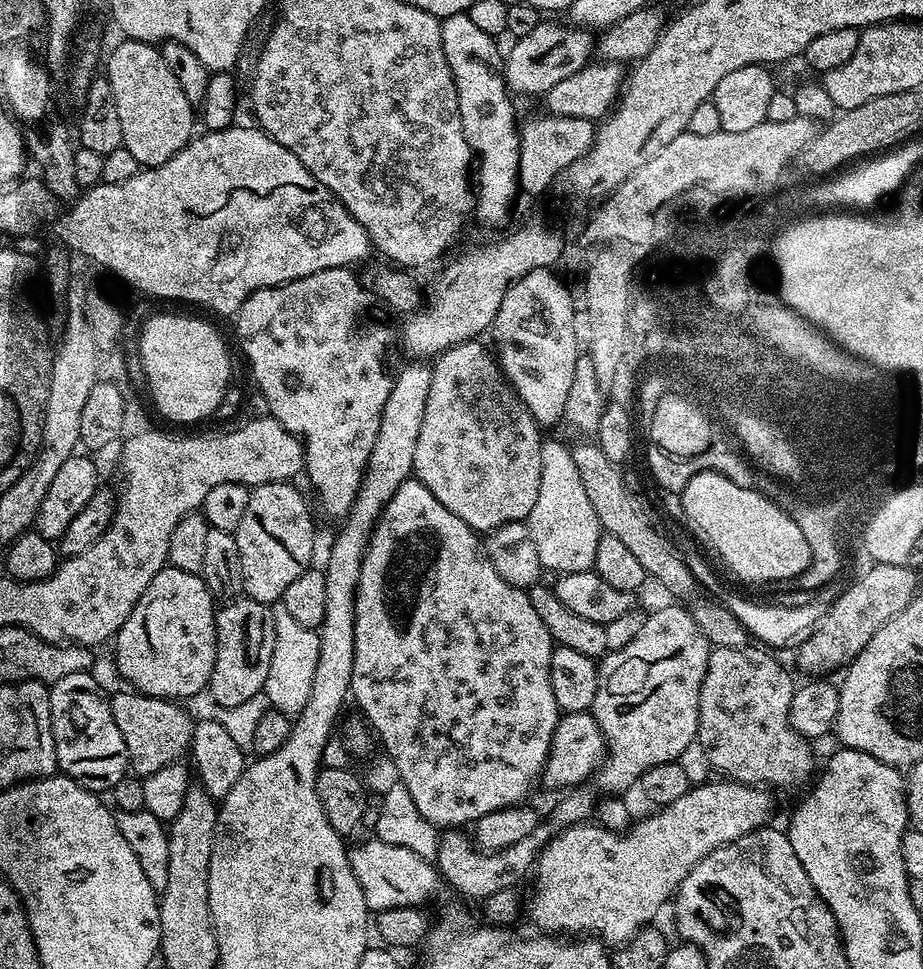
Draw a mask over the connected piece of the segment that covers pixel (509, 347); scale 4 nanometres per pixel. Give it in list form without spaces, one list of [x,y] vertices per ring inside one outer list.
[[[539,268],[516,280],[503,296],[490,329],[504,376],[537,424],[544,428],[563,421],[574,367],[580,359],[574,302],[554,273],[553,269]]]

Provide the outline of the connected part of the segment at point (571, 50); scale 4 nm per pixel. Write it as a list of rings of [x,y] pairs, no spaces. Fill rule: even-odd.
[[[542,22],[534,26],[533,32],[526,34],[526,38],[515,38],[511,41],[512,49],[509,52],[507,49],[502,60],[504,80],[508,83],[509,92],[521,92],[524,96],[546,94],[550,86],[558,86],[562,78],[578,74],[578,70],[589,64],[594,56],[593,33],[583,26],[565,24]]]

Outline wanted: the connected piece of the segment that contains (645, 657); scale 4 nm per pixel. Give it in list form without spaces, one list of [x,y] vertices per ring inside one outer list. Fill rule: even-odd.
[[[672,602],[669,608],[660,608],[644,621],[634,642],[609,651],[599,661],[598,690],[590,709],[592,717],[604,735],[606,755],[595,773],[594,781],[604,794],[624,794],[628,787],[635,785],[650,766],[671,764],[681,759],[680,755],[697,739],[696,731],[700,721],[700,691],[702,678],[706,678],[708,639],[698,630],[691,611],[679,608]]]

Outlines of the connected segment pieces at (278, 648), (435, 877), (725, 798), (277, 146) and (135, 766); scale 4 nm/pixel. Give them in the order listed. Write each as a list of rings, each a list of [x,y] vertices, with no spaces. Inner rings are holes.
[[[283,606],[273,607],[272,617],[276,623],[276,645],[270,658],[270,670],[266,674],[263,692],[271,707],[277,708],[289,718],[295,718],[300,715],[310,698],[314,666],[318,666],[320,633],[306,626],[298,626],[298,622],[290,618],[290,614]]]
[[[369,838],[365,844],[353,847],[350,855],[352,869],[373,913],[402,906],[414,908],[427,905],[426,902],[435,894],[436,887],[441,887],[442,880],[435,867],[429,861],[418,858],[414,850],[406,850],[402,846],[390,846],[390,842]]]
[[[727,778],[717,781],[717,784],[689,787],[678,802],[663,805],[645,820],[637,819],[626,832],[611,832],[596,822],[559,829],[545,844],[534,865],[537,888],[530,896],[530,904],[532,900],[532,920],[540,927],[537,929],[544,934],[591,934],[605,945],[623,946],[633,934],[651,925],[655,921],[652,919],[663,910],[667,900],[669,903],[675,897],[680,883],[699,860],[771,821],[768,819],[772,816],[773,793],[767,787],[737,784]]]
[[[259,127],[223,128],[217,132],[205,131],[204,136],[197,135],[189,140],[187,146],[178,150],[174,158],[170,158],[162,166],[157,168],[144,168],[136,172],[134,178],[126,178],[126,182],[117,184],[98,183],[87,189],[67,210],[68,213],[60,220],[60,240],[63,247],[73,253],[85,252],[96,264],[101,264],[108,272],[113,272],[120,280],[125,280],[132,288],[137,288],[140,294],[147,294],[152,298],[161,296],[164,300],[189,300],[192,304],[201,304],[204,308],[213,308],[216,312],[239,312],[242,302],[251,292],[257,292],[259,288],[273,288],[279,284],[289,284],[292,280],[306,278],[315,272],[321,272],[323,268],[348,268],[356,266],[359,260],[364,260],[370,253],[370,241],[366,230],[362,230],[360,223],[342,206],[342,202],[286,146],[282,146],[273,136],[261,130]]]
[[[127,691],[114,693],[110,696],[110,703],[114,722],[118,722],[118,730],[122,730],[122,742],[126,742],[131,771],[143,778],[177,763],[183,757],[180,755],[183,752],[185,755],[191,749],[194,720],[180,709],[179,703],[162,696],[146,696],[143,692]]]

